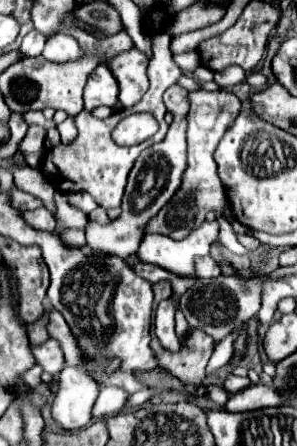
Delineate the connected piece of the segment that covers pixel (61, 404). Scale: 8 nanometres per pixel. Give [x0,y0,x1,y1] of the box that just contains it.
[52,367,98,429]

